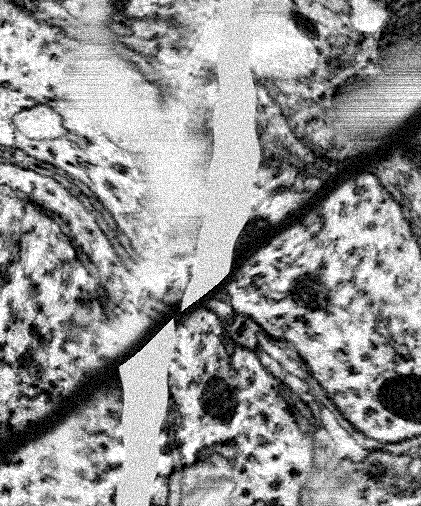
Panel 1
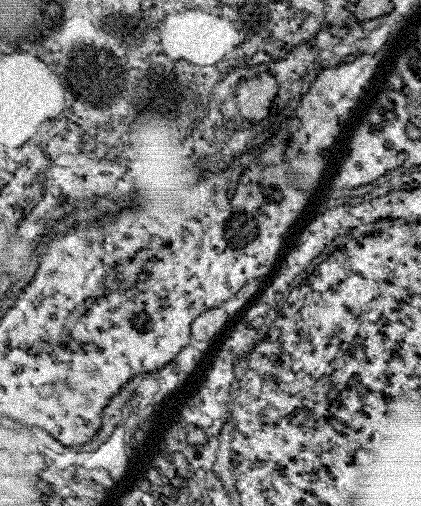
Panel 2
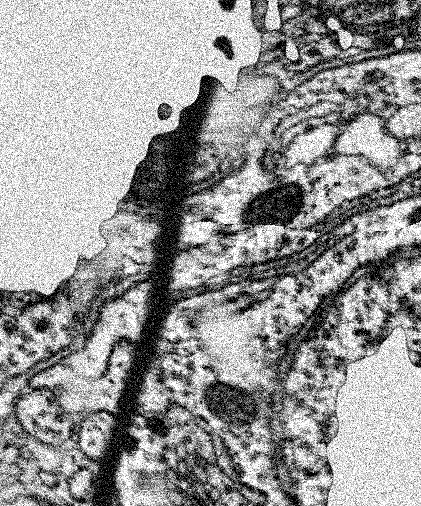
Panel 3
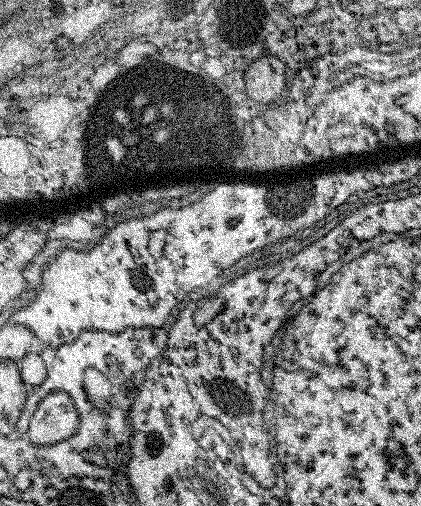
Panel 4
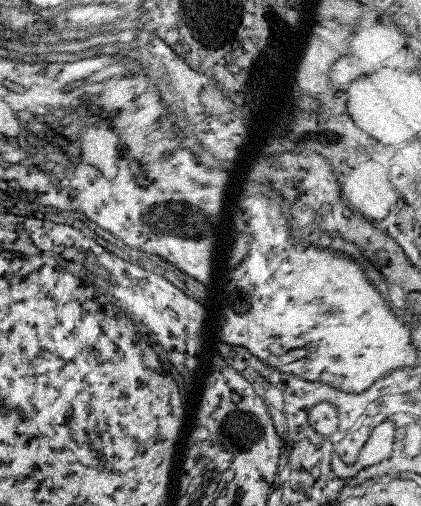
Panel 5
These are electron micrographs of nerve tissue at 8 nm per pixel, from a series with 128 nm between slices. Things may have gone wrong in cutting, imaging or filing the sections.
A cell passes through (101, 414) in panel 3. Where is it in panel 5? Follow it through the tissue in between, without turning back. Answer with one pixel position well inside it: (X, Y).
(321, 418)

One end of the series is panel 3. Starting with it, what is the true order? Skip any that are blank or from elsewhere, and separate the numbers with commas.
3, 4, 5, 2, 1

